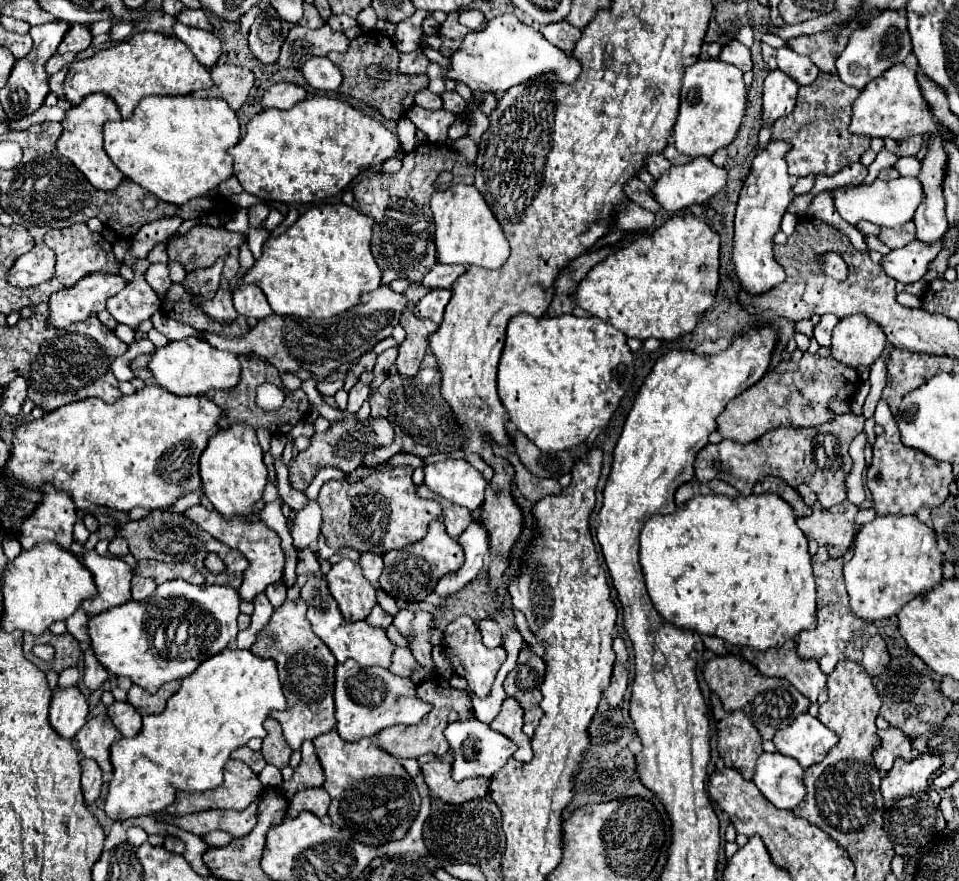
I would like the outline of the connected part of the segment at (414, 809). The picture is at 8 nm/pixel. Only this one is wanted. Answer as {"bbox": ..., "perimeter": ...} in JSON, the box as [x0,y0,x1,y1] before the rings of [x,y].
{"bbox":[314,729,420,847],"perimeter":[[[334,729],[318,735],[314,747],[326,775],[324,789],[332,797],[328,815],[334,825],[348,829],[356,841],[372,847],[398,841],[408,833],[420,811],[420,793],[412,777],[392,755],[384,753],[370,739],[348,743]]]}

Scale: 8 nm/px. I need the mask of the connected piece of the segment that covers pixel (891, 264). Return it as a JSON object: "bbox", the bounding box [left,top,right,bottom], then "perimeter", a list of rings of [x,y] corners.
{"bbox":[880,239,942,283],"perimeter":[[[942,239],[934,245],[912,241],[906,247],[894,249],[888,255],[884,255],[880,265],[888,277],[902,283],[914,283],[926,275],[928,263],[938,255],[940,249],[942,249]]]}

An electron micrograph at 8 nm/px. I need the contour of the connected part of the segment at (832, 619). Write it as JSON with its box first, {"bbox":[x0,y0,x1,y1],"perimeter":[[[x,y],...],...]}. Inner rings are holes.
{"bbox":[796,547,888,677],"perimeter":[[[824,547],[818,549],[818,553],[812,557],[816,587],[818,587],[818,625],[814,631],[802,631],[796,639],[798,653],[802,659],[816,659],[820,663],[820,669],[824,673],[830,673],[834,665],[842,659],[856,661],[864,665],[868,675],[878,677],[888,667],[888,649],[884,639],[878,635],[878,631],[856,631],[862,627],[862,621],[852,617],[850,605],[848,605],[848,593],[842,577],[842,565],[846,563],[846,557],[832,559]]]}

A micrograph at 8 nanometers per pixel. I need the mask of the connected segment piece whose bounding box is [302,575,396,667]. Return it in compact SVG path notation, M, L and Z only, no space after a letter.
M310 575L306 585L302 587L302 599L308 601L306 619L312 623L312 631L330 647L330 651L334 653L338 663L344 663L346 659L356 659L362 667L374 667L374 665L390 667L392 665L392 653L394 653L396 645L388 639L386 629L372 627L366 621L356 621L356 623L344 621L324 579L316 579Z

